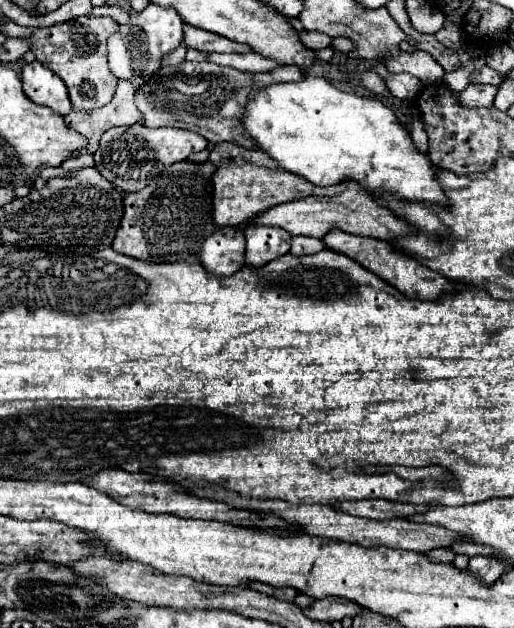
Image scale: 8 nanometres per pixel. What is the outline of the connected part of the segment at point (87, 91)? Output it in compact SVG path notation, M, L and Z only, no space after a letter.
M78 17L74 21L52 25L44 29L34 29L34 35L28 39L36 59L52 69L68 87L72 107L76 111L92 111L112 101L118 81L108 69L106 57L106 39L110 33L118 31L118 23L112 17Z

